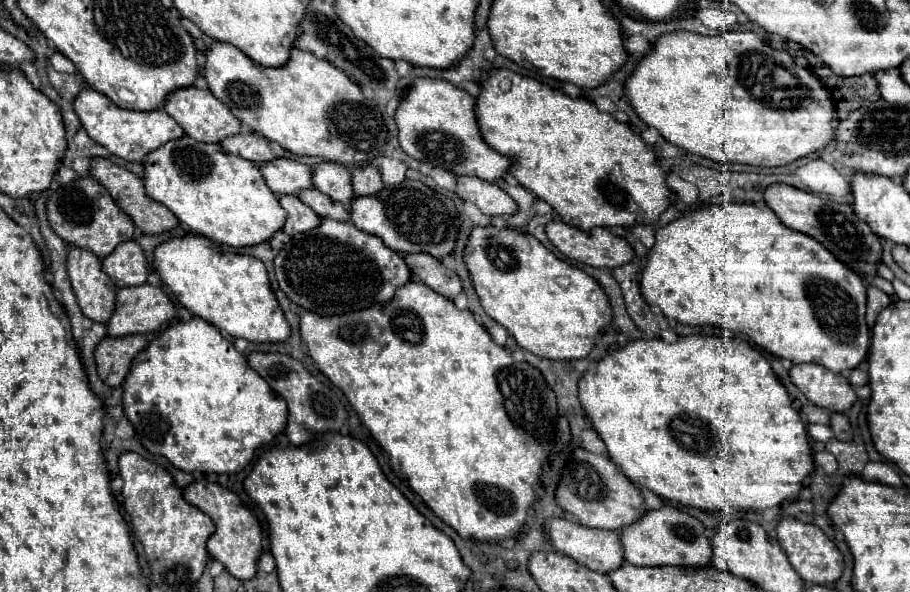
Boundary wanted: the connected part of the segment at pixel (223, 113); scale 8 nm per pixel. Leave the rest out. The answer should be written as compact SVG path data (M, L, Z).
M182 87L172 91L162 109L184 129L184 135L196 139L196 141L204 141L204 143L218 143L220 139L240 133L242 125L240 121L230 113L230 109L218 101L208 89L198 89L198 87Z

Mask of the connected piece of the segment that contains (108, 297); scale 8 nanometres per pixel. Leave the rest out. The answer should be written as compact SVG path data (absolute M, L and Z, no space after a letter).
M70 249L66 271L82 313L92 321L104 319L100 323L106 323L114 309L116 287L104 275L100 259L92 251Z

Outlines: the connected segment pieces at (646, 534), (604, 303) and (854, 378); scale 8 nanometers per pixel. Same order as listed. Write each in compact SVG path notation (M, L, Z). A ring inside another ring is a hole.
M670 505L654 511L646 511L638 521L624 525L620 531L620 543L624 545L624 559L632 565L680 565L680 567L706 567L712 561L710 539L702 523Z
M496 225L472 227L464 249L464 263L468 267L474 291L486 315L504 325L516 343L544 359L582 359L594 345L594 335L606 329L612 321L612 309L600 283L584 271L560 261L536 237L516 229L500 229Z
M860 367L852 369L852 371L850 371L850 375L848 375L848 381L850 381L850 385L852 385L852 387L866 385L866 383L868 383L868 373L866 373L866 369L860 369Z

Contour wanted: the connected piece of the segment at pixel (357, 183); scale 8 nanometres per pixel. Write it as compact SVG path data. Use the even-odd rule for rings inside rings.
M358 165L352 173L354 195L372 195L384 187L380 173L372 165Z

